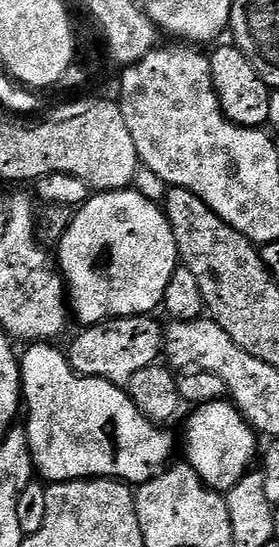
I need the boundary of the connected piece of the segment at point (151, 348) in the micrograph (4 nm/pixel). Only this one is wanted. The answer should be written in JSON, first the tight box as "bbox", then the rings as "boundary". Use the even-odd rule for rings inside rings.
{"bbox":[66,314,164,384],"boundary":[[[135,314],[129,318],[109,318],[106,322],[97,322],[95,326],[84,326],[81,334],[66,346],[68,363],[76,374],[87,378],[127,384],[134,372],[153,365],[161,357],[164,330],[154,319]]]}

